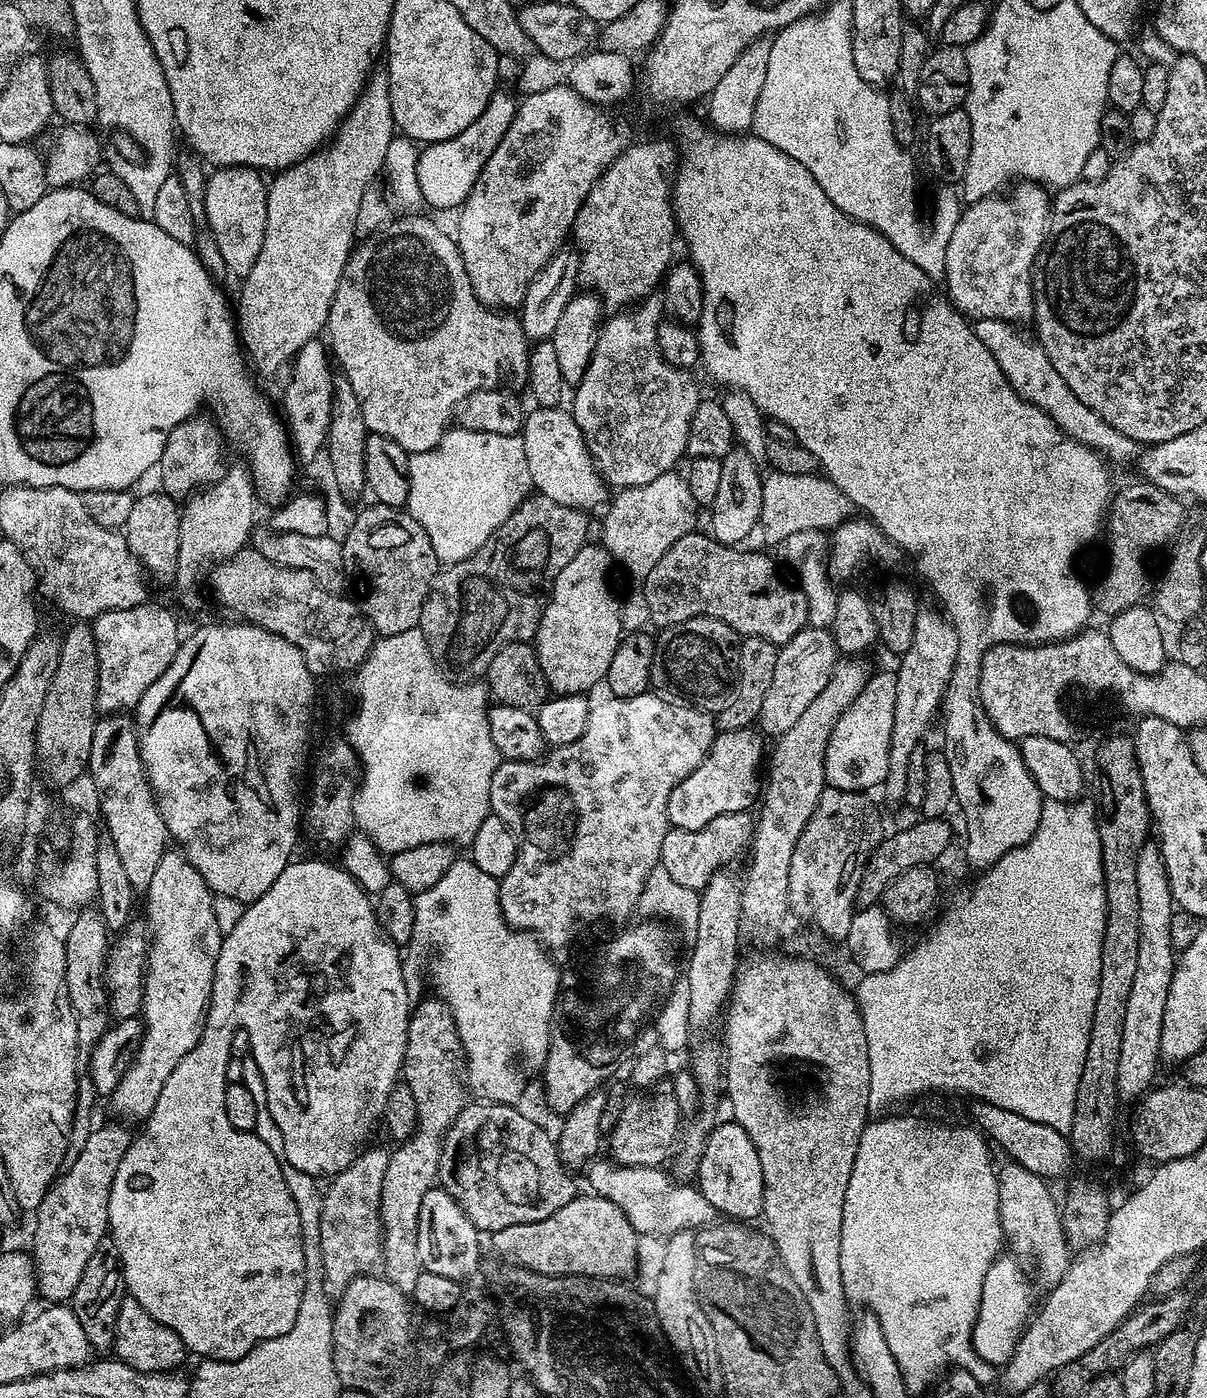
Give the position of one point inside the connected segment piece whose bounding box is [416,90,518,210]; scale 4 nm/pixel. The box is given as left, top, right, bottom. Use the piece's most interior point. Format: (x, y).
(447, 170)

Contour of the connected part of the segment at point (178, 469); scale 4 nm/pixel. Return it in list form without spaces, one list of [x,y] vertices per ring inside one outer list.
[[[197,414],[189,420],[183,420],[181,424],[174,426],[174,430],[170,430],[166,438],[166,446],[162,450],[162,458],[158,465],[159,487],[167,496],[180,502],[193,492],[218,482],[226,471],[223,448],[226,448],[225,441],[211,415]]]

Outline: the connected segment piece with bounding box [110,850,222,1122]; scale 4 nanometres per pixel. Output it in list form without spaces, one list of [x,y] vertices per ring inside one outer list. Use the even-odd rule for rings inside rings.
[[[165,850],[160,858],[158,858],[158,866],[154,869],[154,876],[150,878],[150,886],[146,889],[146,896],[148,896],[148,918],[146,917],[146,927],[147,927],[147,935],[150,937],[148,942],[148,953],[147,953],[147,965],[146,971],[144,974],[144,1000],[143,1000],[143,1009],[142,1009],[142,1023],[144,1025],[144,1036],[140,1040],[140,1048],[136,1051],[136,1056],[132,1060],[132,1065],[128,1067],[126,1070],[126,1074],[122,1074],[122,1080],[118,1082],[118,1086],[115,1090],[112,1091],[112,1095],[110,1097],[110,1103],[112,1103],[112,1108],[117,1112],[120,1117],[125,1121],[128,1120],[137,1120],[137,1122],[143,1122],[147,1120],[148,1115],[150,1114],[150,1110],[154,1110],[154,1102],[158,1102],[158,1094],[162,1094],[168,1087],[168,1079],[170,1078],[170,1074],[173,1072],[175,1068],[180,1068],[183,1065],[183,1060],[187,1058],[188,1055],[191,1054],[192,1051],[197,1051],[198,1045],[200,1043],[200,1035],[202,1034],[202,1030],[204,1029],[204,1019],[206,1018],[206,1014],[208,1013],[208,1003],[210,1002],[210,994],[212,993],[212,983],[214,982],[214,966],[218,962],[218,950],[220,949],[220,942],[222,939],[222,934],[218,930],[218,921],[214,918],[214,906],[212,905],[213,892],[208,889],[206,886],[206,882],[202,878],[202,874],[198,874],[198,870],[194,870],[194,866],[184,857],[183,852],[179,850]]]

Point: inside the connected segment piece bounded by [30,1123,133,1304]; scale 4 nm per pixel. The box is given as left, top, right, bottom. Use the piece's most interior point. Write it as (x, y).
(72, 1221)

